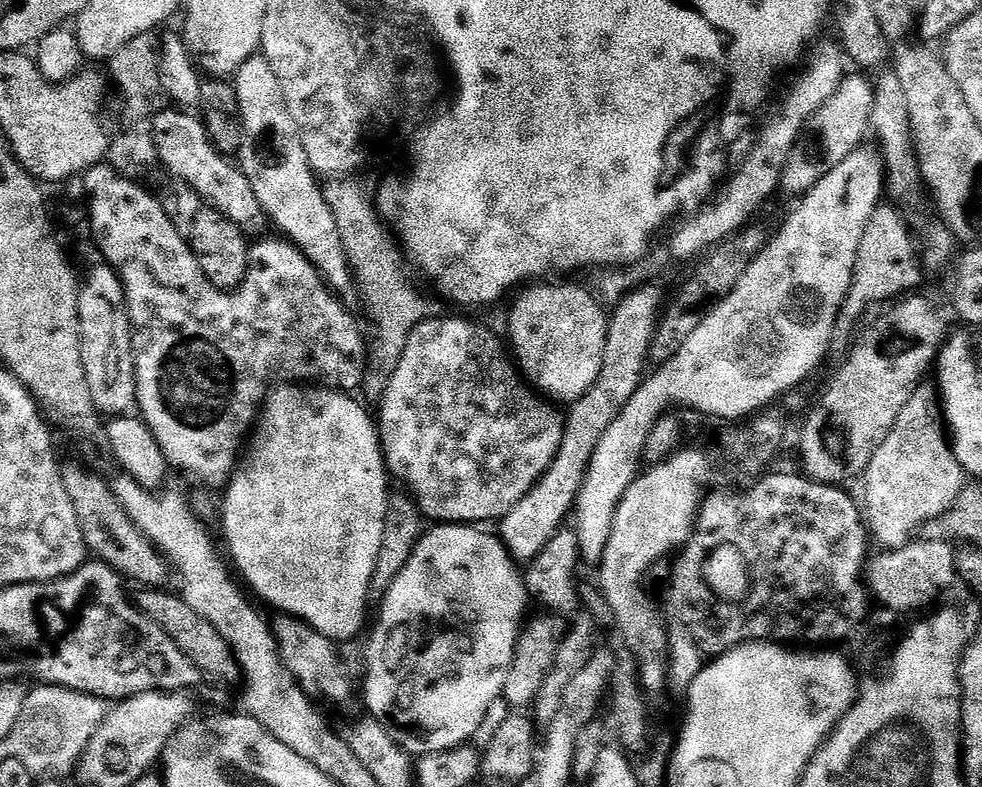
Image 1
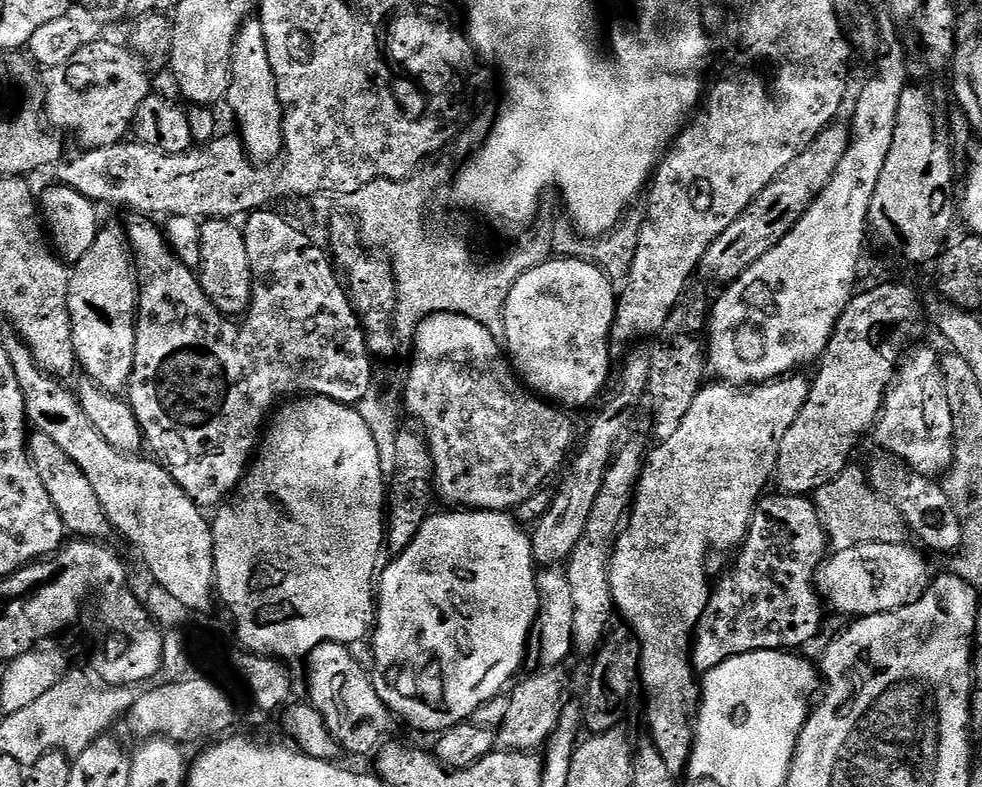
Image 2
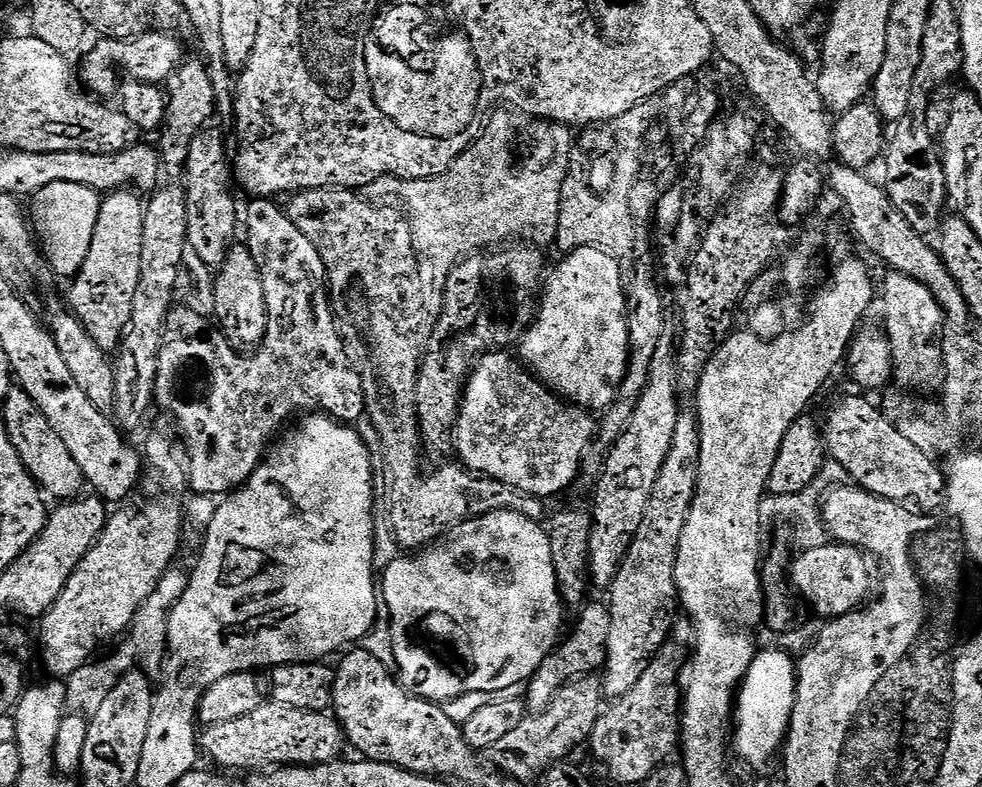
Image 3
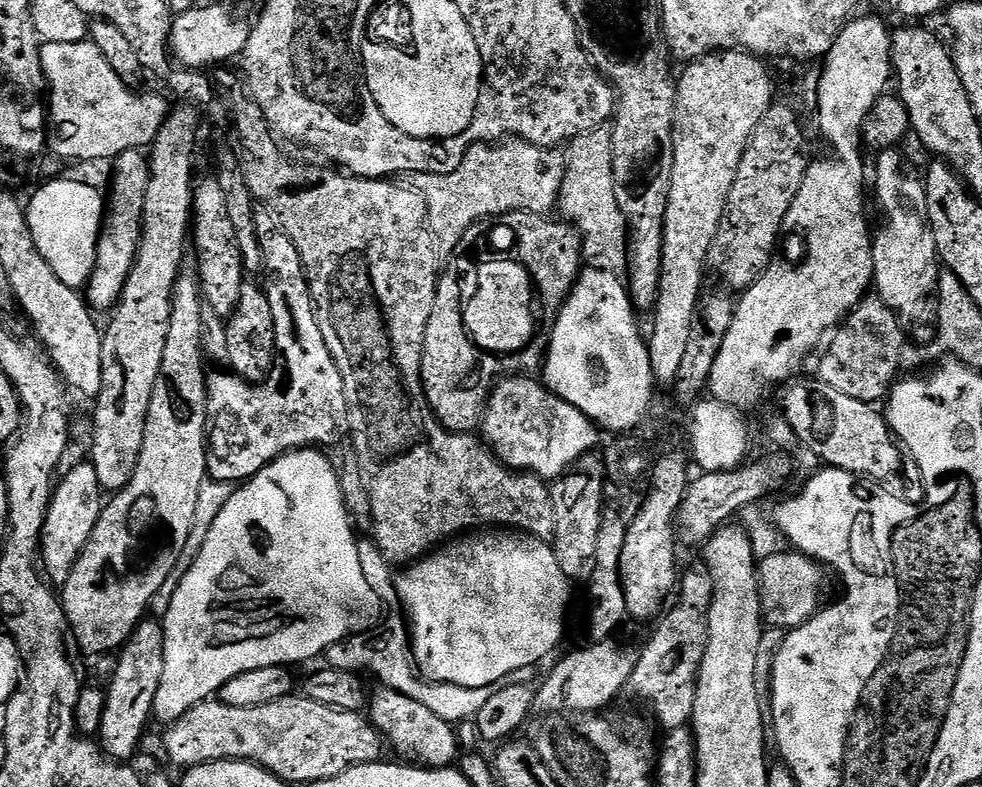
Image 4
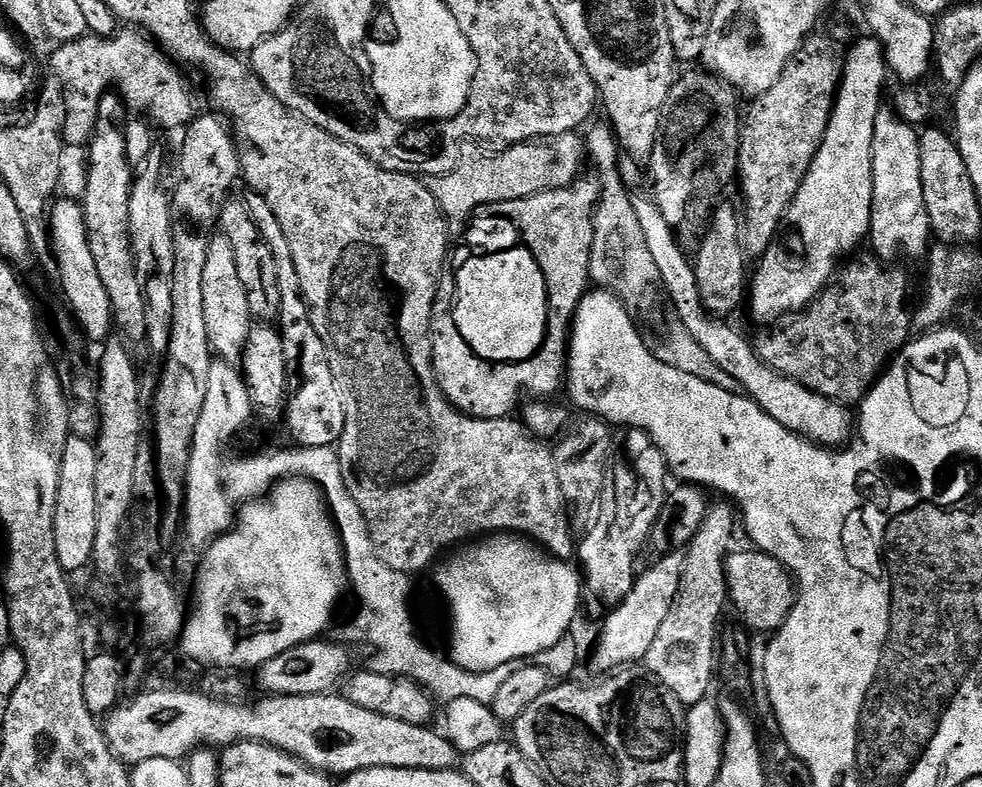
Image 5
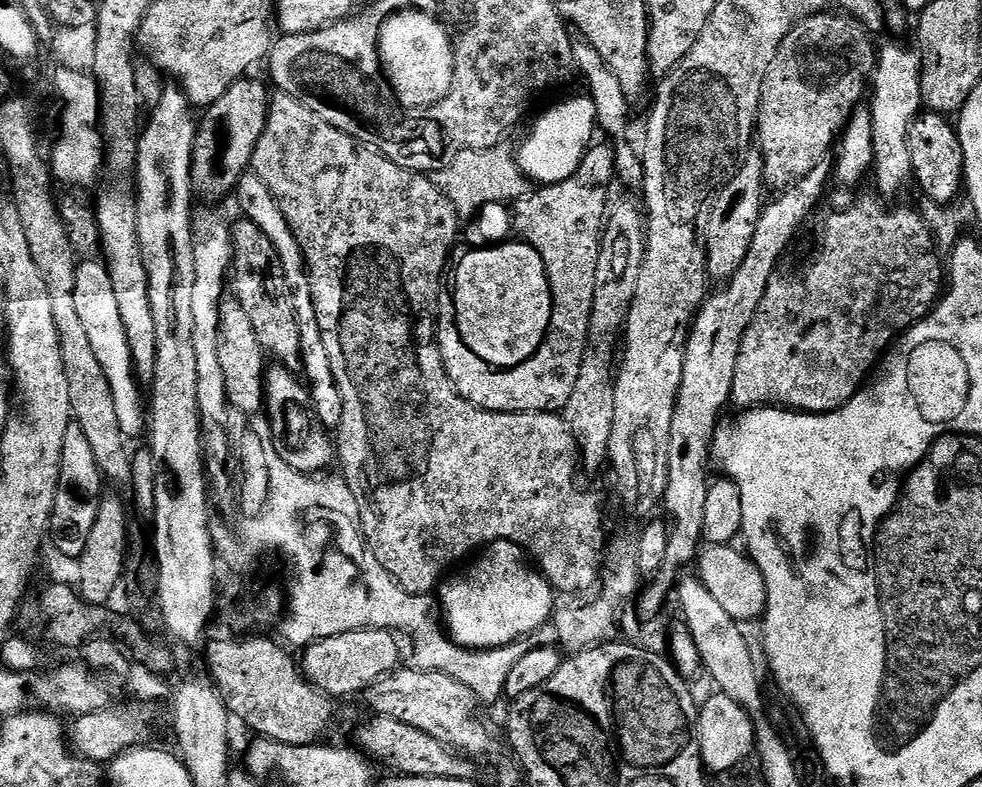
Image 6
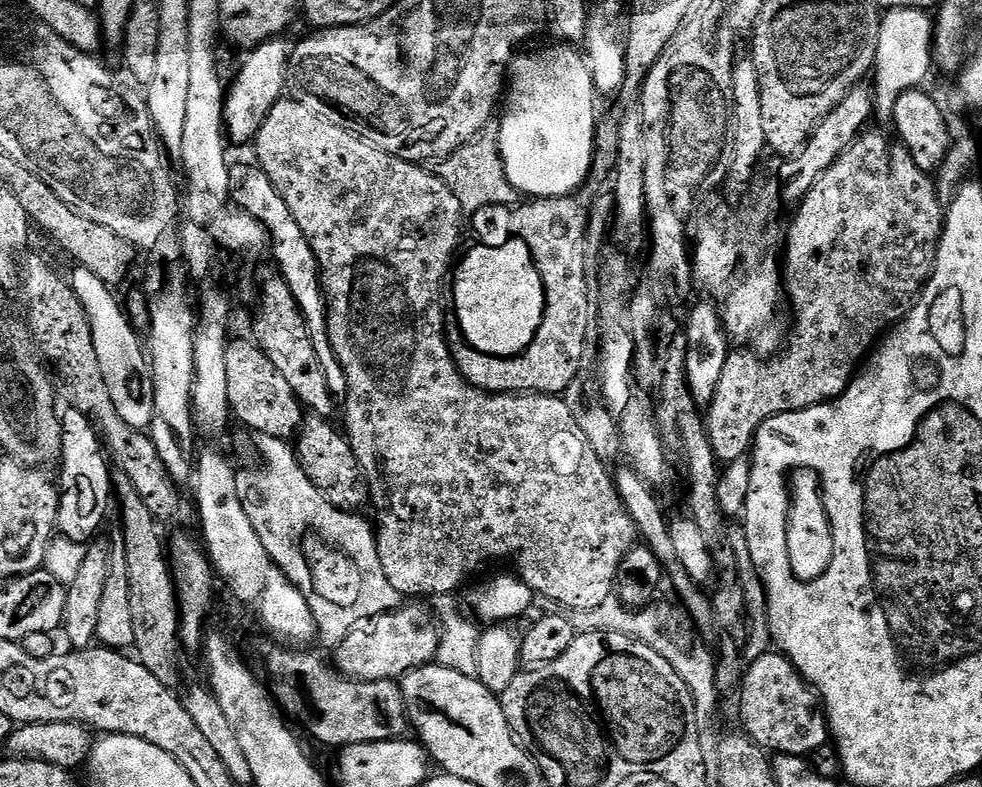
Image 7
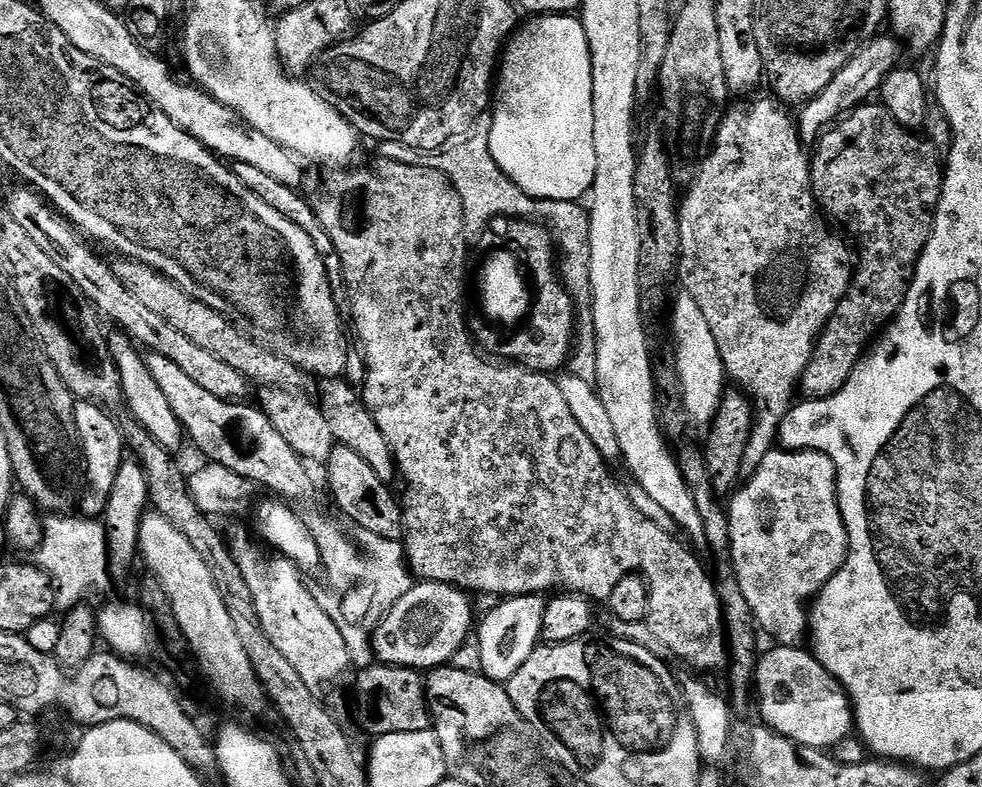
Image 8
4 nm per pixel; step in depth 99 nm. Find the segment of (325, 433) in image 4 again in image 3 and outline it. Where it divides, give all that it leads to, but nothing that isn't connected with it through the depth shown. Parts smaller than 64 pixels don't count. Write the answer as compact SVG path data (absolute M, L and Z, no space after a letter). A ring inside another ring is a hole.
M256 198L248 208L248 217L242 224L248 227L246 247L252 253L262 278L262 290L266 294L268 325L264 343L251 354L241 354L233 348L223 333L209 338L207 319L185 306L176 306L168 313L164 323L164 337L160 343L156 367L154 400L164 412L176 419L179 439L186 449L188 482L193 493L213 498L236 491L247 482L258 465L265 459L264 443L285 427L284 419L295 412L307 413L319 410L333 420L356 422L365 415L362 378L344 353L344 341L332 314L332 301L324 274L320 252L290 222L287 211L280 208L275 199Z

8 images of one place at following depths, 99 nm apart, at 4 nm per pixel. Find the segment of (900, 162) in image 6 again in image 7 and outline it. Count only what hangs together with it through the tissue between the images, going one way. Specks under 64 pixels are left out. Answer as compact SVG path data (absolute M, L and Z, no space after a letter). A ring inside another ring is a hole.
M890 8L881 15L878 30L878 54L874 77L874 95L876 98L875 119L891 121L898 98L907 92L915 92L933 71L932 30L934 20L923 8Z

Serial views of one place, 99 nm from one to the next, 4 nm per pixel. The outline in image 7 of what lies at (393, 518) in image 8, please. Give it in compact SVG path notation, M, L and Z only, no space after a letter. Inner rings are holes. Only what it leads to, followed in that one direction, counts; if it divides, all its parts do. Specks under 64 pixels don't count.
M315 414L305 415L304 423L300 425L298 439L294 444L295 455L310 482L334 507L346 512L359 513L364 510L362 508L367 509L370 504L368 482L364 479L364 472L360 469L354 450L348 445L347 435L341 434L338 428L337 432L332 422L325 417Z

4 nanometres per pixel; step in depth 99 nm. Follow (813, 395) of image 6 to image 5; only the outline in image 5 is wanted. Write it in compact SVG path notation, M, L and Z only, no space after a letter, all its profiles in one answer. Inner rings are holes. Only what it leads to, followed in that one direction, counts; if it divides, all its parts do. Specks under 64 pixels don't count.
M857 255L848 262L853 264L845 263L826 291L817 296L802 314L793 315L787 322L768 330L773 332L766 333L754 344L760 361L779 375L789 376L802 386L845 406L859 405L914 332L913 313L910 308L908 310L908 276L900 269L903 267L889 266L875 255L867 255Z

